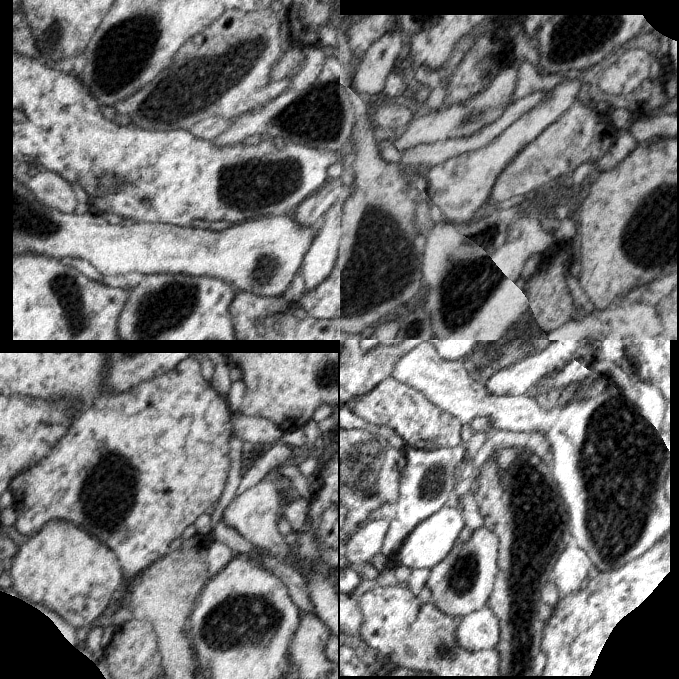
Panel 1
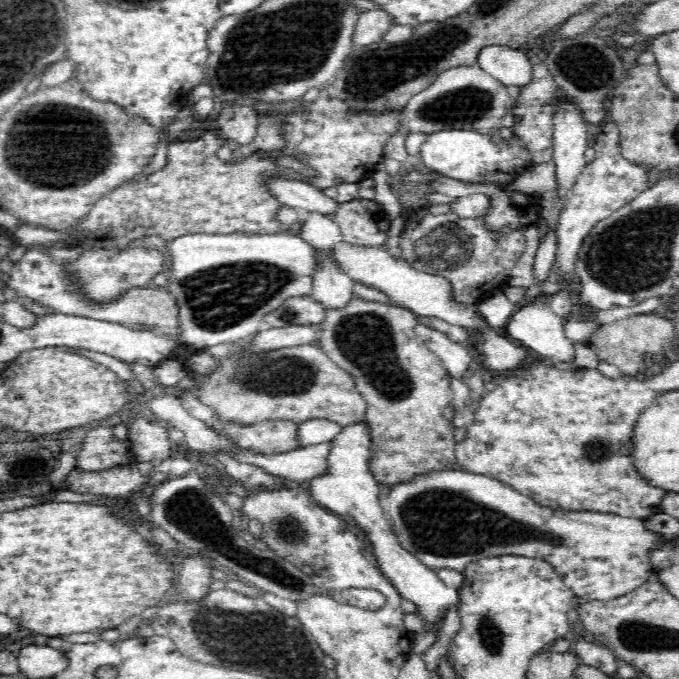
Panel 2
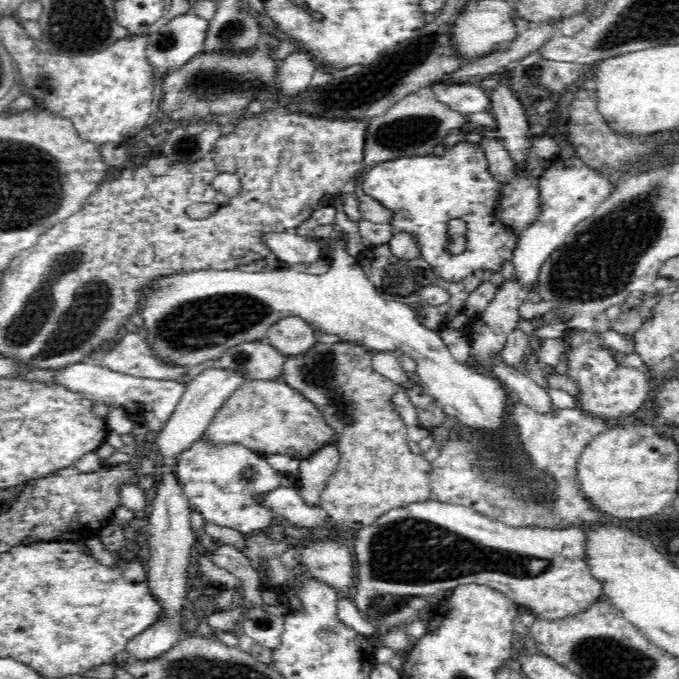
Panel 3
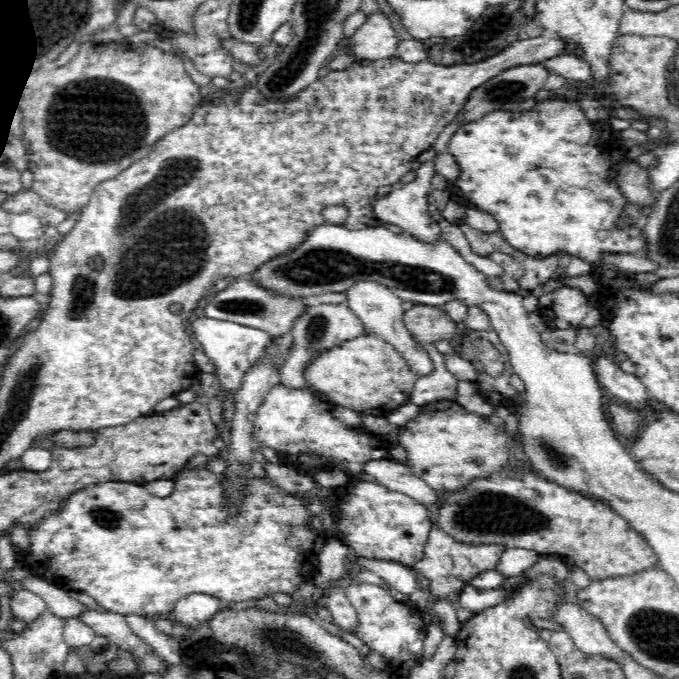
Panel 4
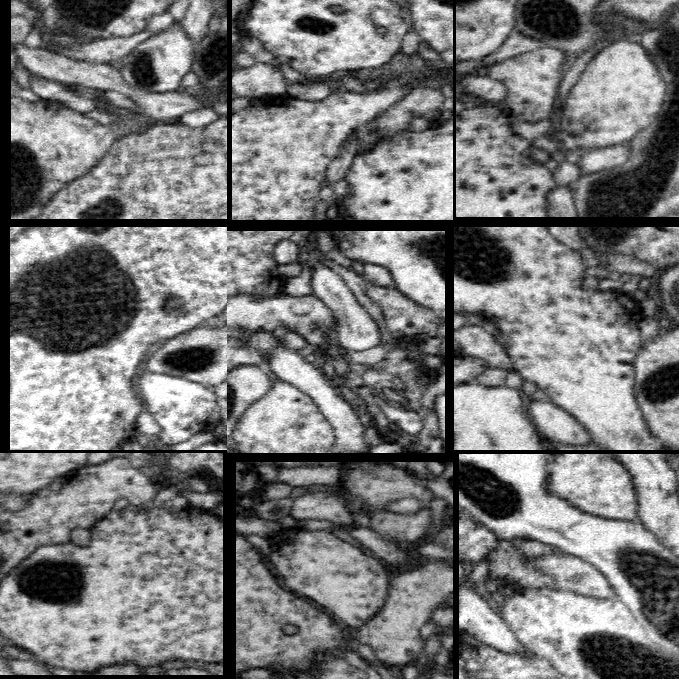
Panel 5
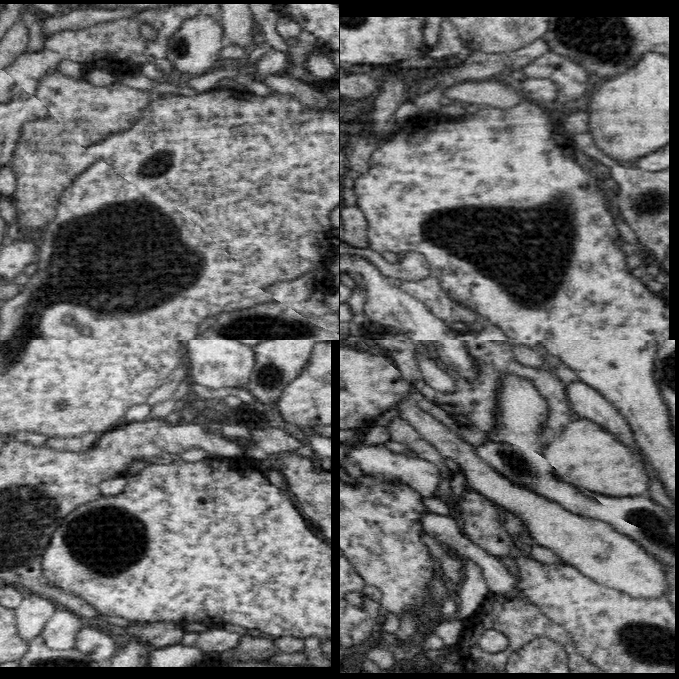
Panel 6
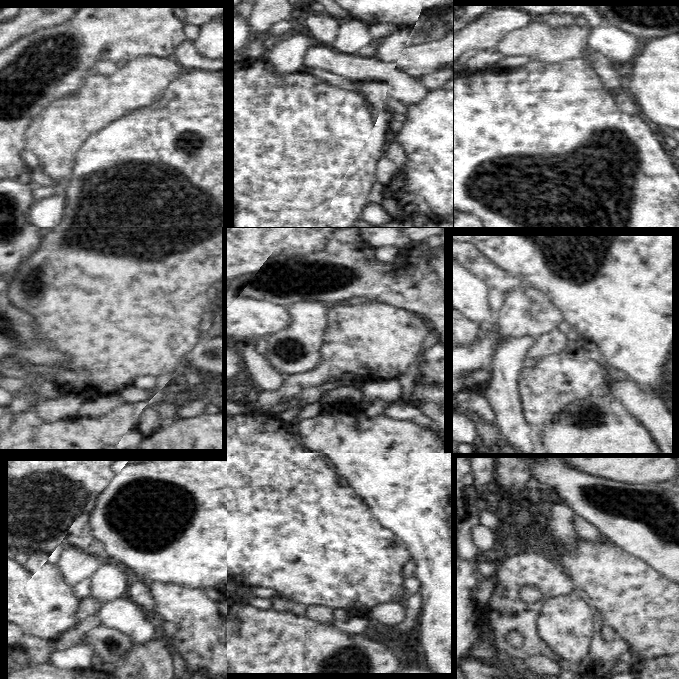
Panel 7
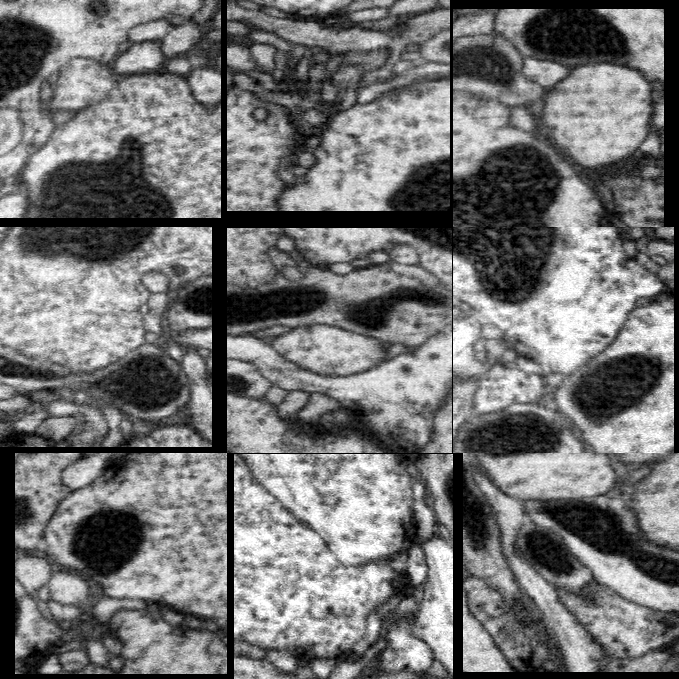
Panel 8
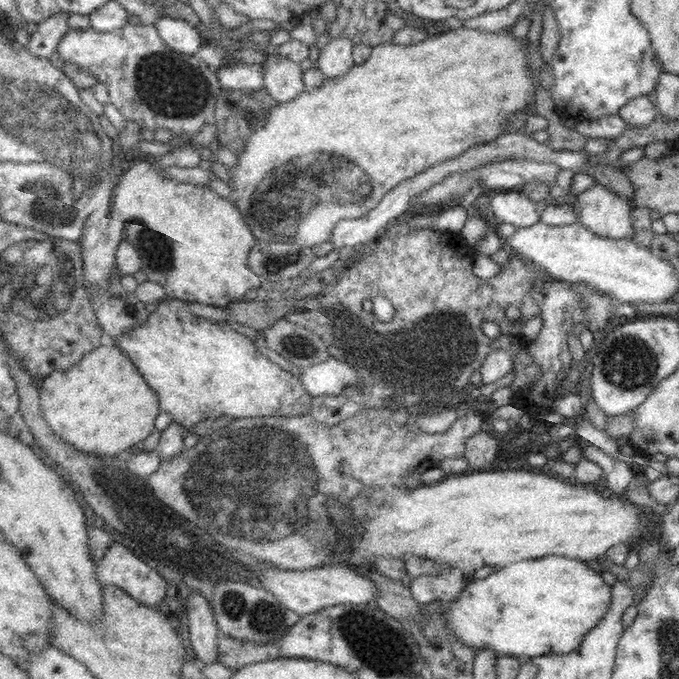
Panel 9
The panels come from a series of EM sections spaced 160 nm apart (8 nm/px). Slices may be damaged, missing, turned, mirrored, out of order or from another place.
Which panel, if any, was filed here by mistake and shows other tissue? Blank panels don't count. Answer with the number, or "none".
9

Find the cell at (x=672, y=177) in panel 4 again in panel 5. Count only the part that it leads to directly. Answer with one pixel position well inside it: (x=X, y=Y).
(x=601, y=159)

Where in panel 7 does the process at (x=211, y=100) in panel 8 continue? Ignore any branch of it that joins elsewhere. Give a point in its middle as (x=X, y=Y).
(x=289, y=57)

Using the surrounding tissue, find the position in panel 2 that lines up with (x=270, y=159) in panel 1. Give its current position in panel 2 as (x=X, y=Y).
(x=262, y=529)

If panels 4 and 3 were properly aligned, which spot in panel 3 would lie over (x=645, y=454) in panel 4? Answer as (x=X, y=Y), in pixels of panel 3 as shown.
(x=573, y=481)

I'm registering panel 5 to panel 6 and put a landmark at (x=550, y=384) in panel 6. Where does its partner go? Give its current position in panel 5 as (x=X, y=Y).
(x=520, y=414)

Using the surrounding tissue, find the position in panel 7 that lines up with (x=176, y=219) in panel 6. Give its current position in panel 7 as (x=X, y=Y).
(x=188, y=185)

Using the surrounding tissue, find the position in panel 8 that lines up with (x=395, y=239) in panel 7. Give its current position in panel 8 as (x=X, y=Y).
(x=341, y=267)

